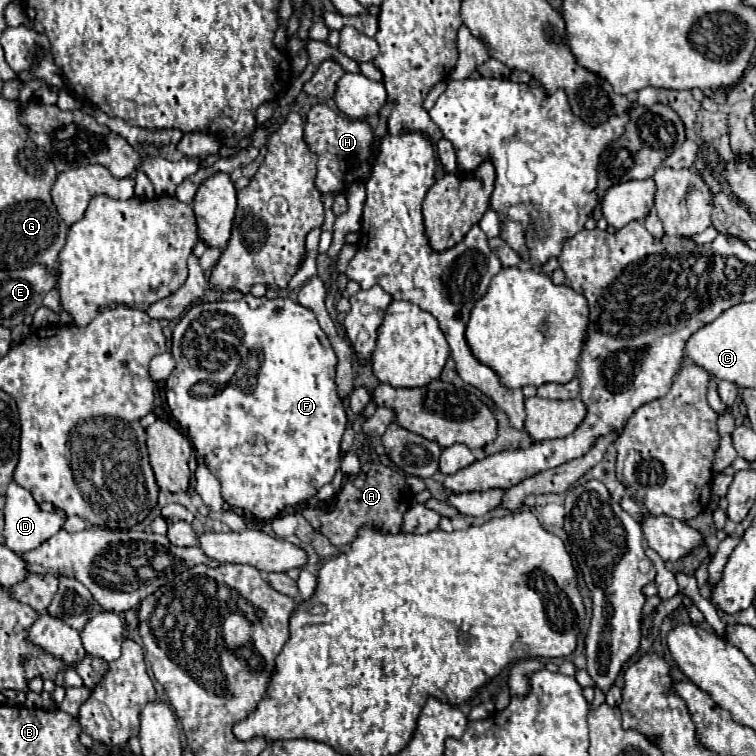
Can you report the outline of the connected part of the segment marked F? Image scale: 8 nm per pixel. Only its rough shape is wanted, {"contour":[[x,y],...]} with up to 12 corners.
{"contour":[[291,298],[197,302],[171,414],[271,520],[339,468],[337,356]]}

